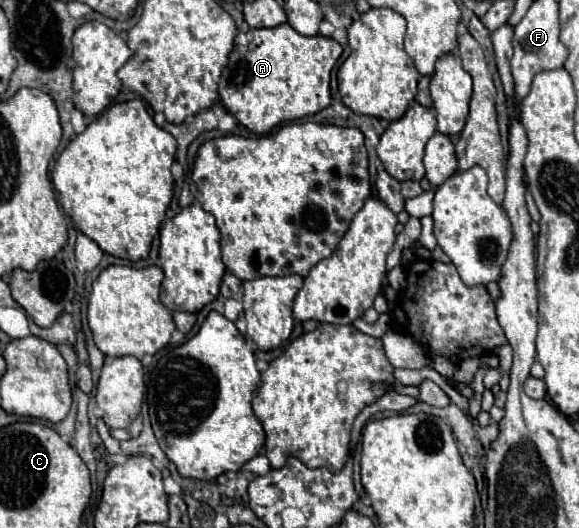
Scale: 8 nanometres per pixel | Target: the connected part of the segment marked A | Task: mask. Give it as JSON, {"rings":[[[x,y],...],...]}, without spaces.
{"rings":[[[289,24],[275,28],[251,28],[235,42],[251,42],[247,52],[233,50],[219,80],[223,106],[251,132],[269,134],[283,122],[311,116],[331,104],[331,68],[343,48],[333,38],[303,36]]]}

